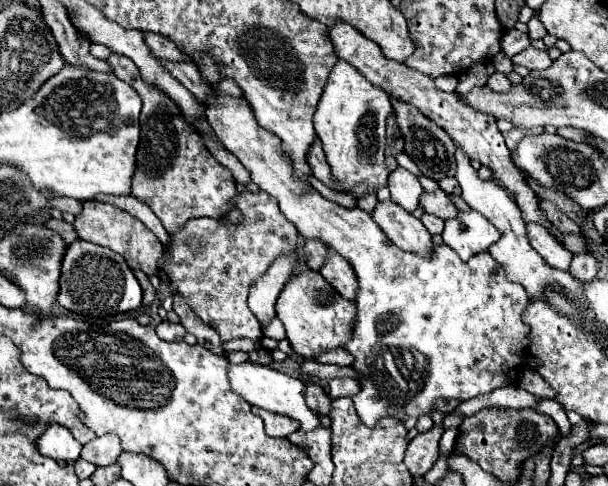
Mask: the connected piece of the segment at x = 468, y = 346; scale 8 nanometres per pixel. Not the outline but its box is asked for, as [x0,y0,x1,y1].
[199,56,529,426]

